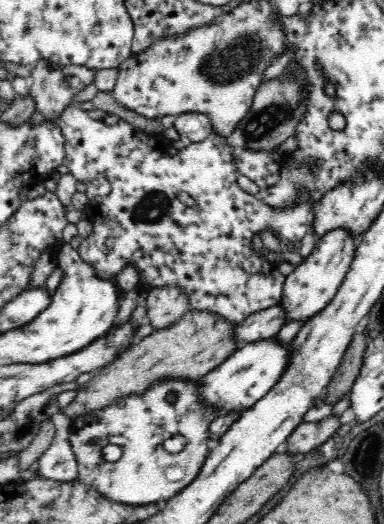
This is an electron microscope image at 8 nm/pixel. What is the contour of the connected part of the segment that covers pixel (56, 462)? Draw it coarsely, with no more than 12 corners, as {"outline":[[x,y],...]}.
{"outline":[[57,395],[50,417],[56,437],[38,459],[44,479],[77,479],[77,461],[69,442],[72,419],[63,411],[77,396]]}

